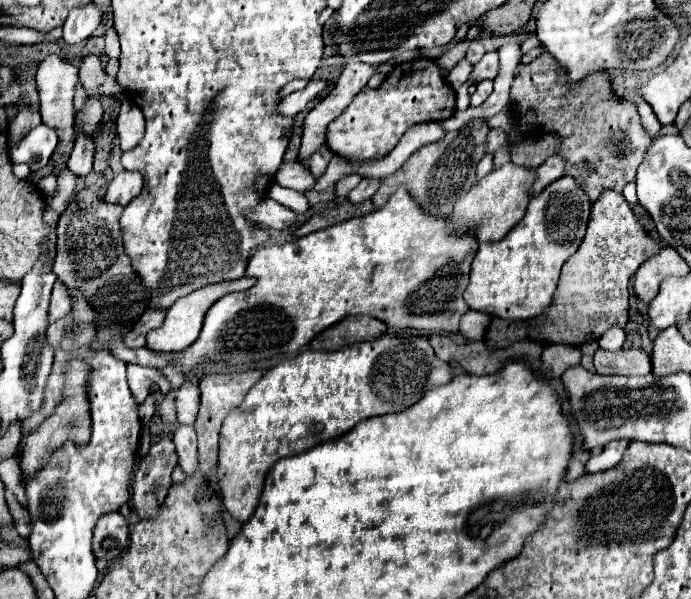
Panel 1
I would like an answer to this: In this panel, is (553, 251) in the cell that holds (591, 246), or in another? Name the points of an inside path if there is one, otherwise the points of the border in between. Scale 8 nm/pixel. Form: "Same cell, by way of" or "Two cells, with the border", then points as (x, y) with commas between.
Two cells, with the border (513, 320), (528, 320), (542, 316), (553, 305), (563, 266), (569, 258), (575, 255), (585, 237), (592, 203)

